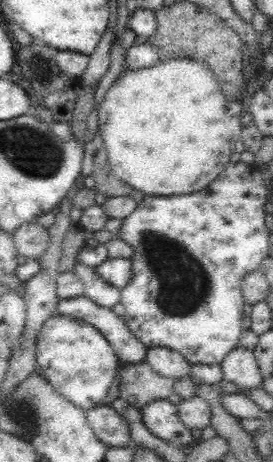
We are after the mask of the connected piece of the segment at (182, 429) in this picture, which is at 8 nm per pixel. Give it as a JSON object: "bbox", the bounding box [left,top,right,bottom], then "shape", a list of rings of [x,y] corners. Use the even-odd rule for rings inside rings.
{"bbox":[138,399,193,446],"shape":[[[167,399],[154,400],[138,409],[151,435],[177,446],[193,442],[192,433],[179,421],[177,405]]]}

